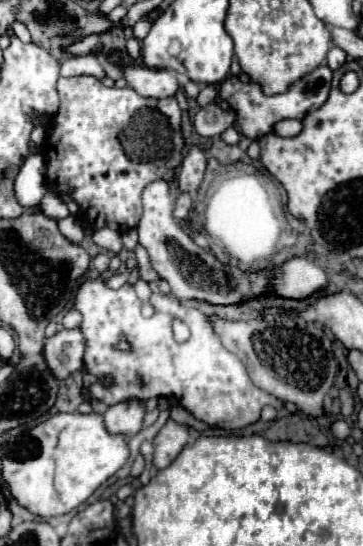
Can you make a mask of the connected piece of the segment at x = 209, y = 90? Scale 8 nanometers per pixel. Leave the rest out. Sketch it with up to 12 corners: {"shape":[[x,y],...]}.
{"shape":[[213,85],[201,87],[197,103],[207,107],[215,101],[217,89]]}

